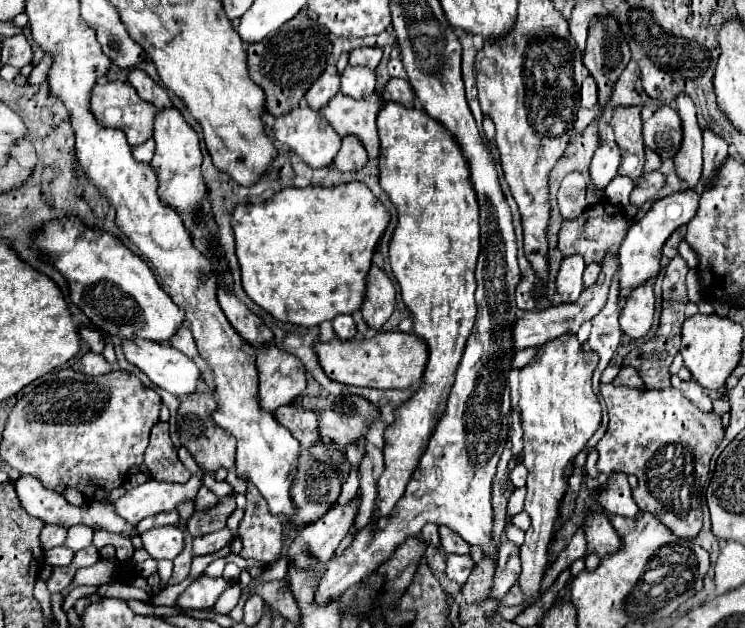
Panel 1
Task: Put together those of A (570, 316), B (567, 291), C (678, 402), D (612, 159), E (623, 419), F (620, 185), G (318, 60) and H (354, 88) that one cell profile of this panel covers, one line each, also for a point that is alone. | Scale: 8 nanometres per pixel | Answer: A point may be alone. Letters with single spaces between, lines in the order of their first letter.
A
B
C E
D
F
G
H

